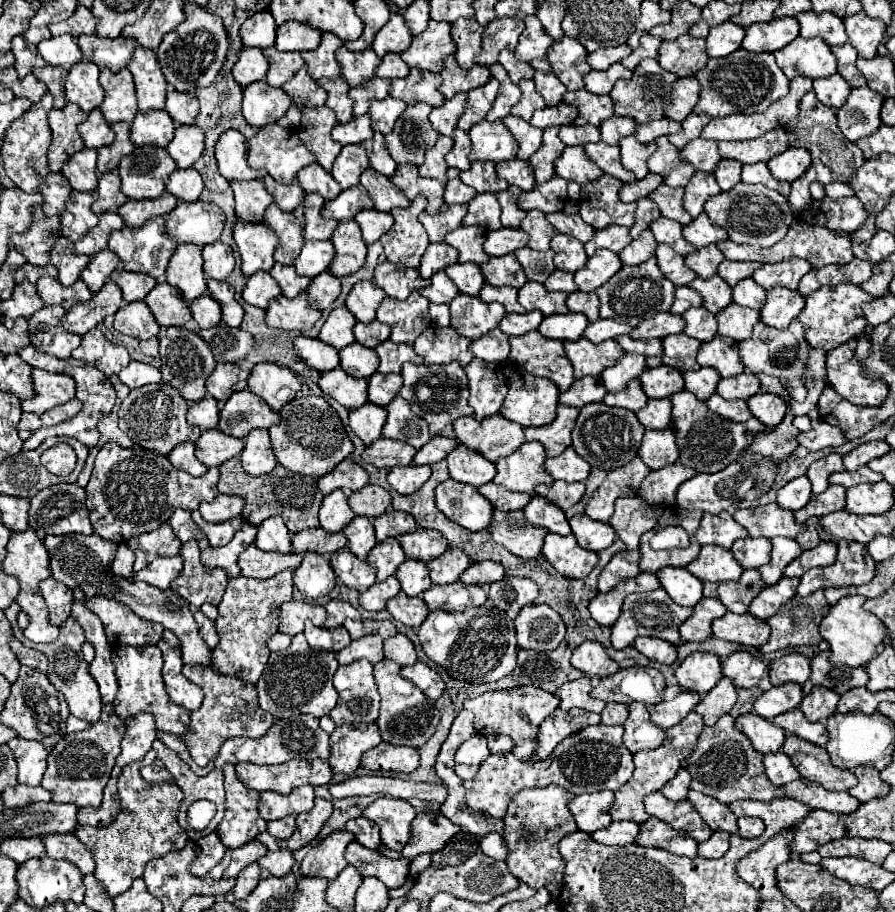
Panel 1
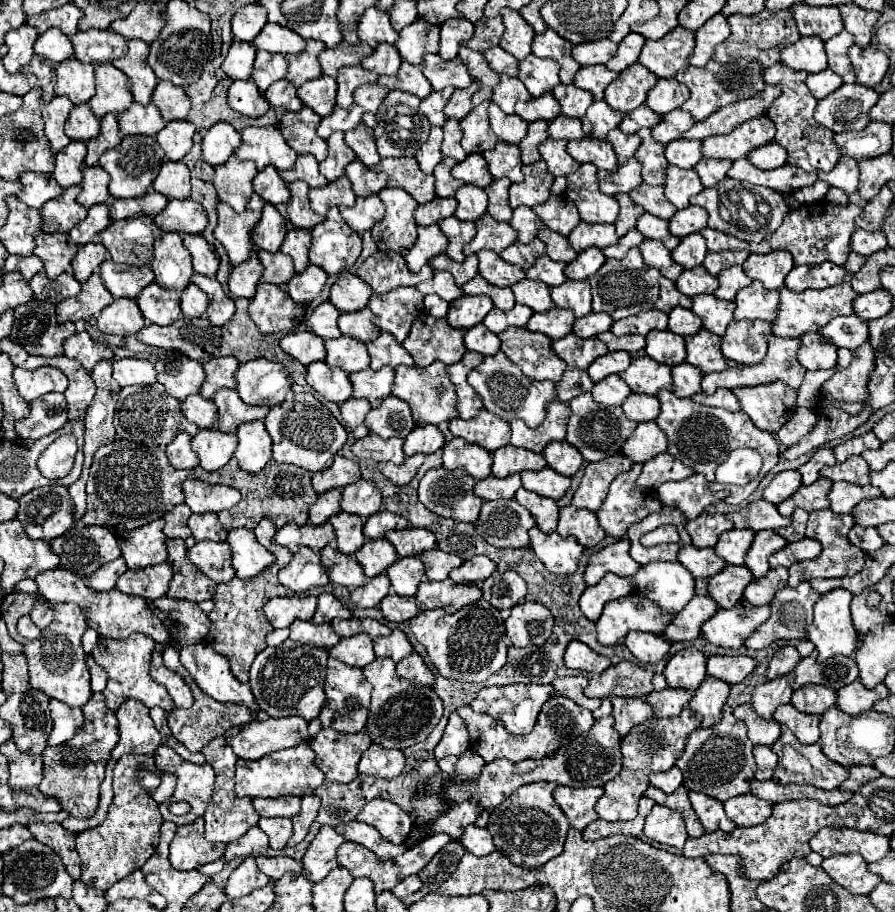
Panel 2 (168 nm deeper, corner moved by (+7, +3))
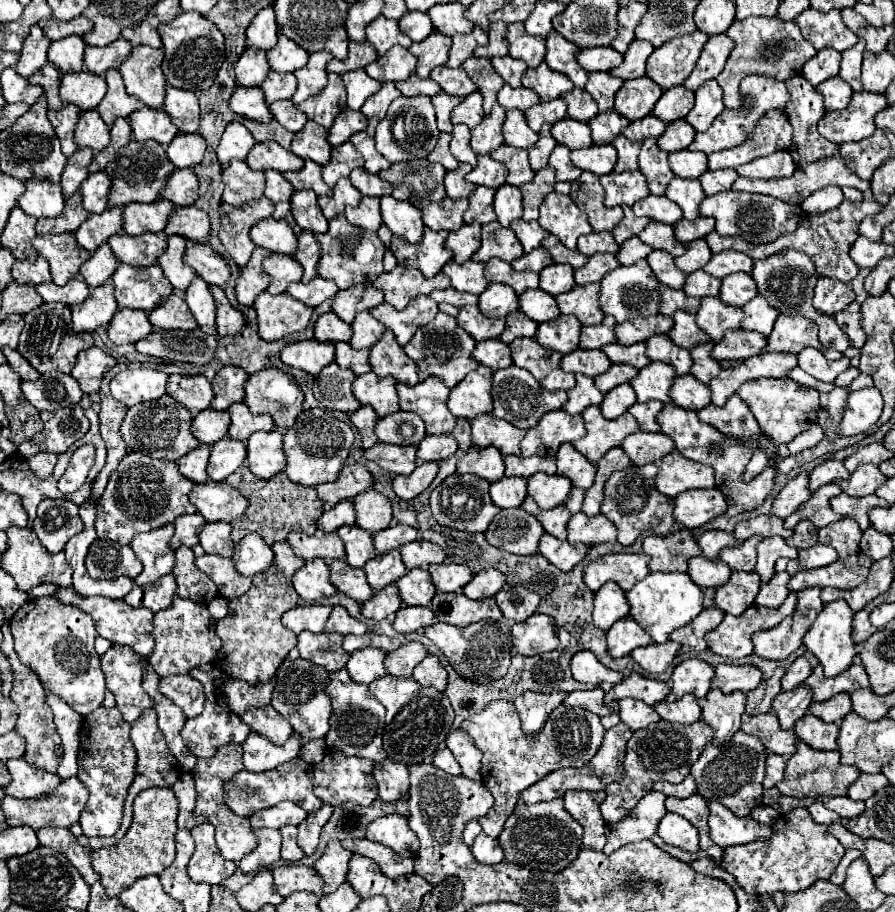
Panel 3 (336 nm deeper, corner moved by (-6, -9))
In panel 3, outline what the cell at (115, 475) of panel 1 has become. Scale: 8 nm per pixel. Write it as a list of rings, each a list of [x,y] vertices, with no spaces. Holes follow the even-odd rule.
[[[130,452],[120,460],[120,466],[110,474],[108,486],[98,500],[98,516],[94,528],[100,538],[110,538],[120,544],[130,544],[136,534],[152,532],[172,524],[178,516],[194,514],[196,508],[188,500],[188,492],[196,484],[178,472],[178,464],[156,460],[138,452]]]

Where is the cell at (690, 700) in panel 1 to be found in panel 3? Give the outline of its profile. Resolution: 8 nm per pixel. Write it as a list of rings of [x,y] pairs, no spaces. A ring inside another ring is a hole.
[[[682,696],[676,702],[660,702],[654,706],[662,720],[678,722],[678,724],[692,724],[700,720],[700,704],[696,696]]]

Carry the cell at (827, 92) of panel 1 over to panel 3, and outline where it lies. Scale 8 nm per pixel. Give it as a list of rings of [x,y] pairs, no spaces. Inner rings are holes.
[[[828,78],[818,86],[818,92],[824,96],[824,108],[830,110],[842,110],[850,98],[852,98],[852,88],[848,88],[848,84],[840,78]]]

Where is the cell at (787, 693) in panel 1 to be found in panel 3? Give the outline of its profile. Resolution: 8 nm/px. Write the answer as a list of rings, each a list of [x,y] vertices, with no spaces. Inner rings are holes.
[[[806,684],[798,686],[796,690],[790,690],[790,692],[780,692],[772,702],[780,728],[790,730],[794,726],[794,722],[800,720],[808,712],[810,702],[812,702],[812,690]]]

